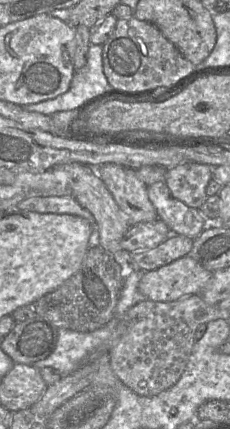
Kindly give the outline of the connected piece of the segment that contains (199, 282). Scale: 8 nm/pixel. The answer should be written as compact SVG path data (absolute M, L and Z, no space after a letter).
M186 255L158 269L142 272L139 291L143 299L175 301L199 294L212 275L211 271Z

